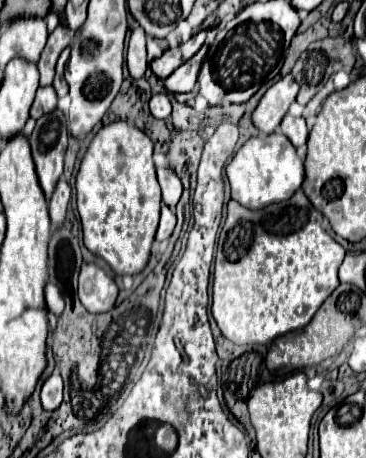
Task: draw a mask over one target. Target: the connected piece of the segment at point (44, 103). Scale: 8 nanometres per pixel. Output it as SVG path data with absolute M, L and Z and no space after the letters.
M40 87L36 91L36 99L34 99L34 105L30 109L32 119L38 119L46 113L52 113L54 109L56 109L56 91L52 87Z

